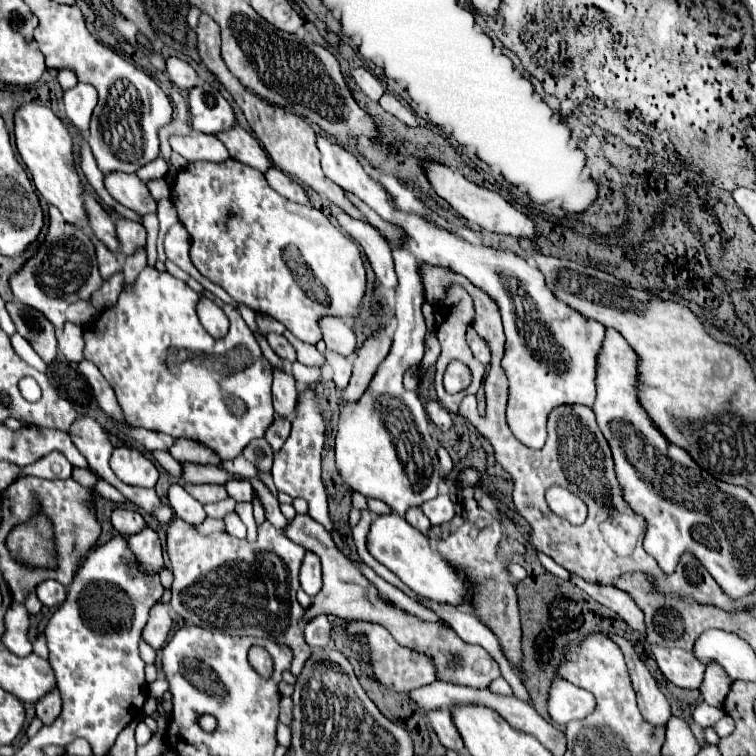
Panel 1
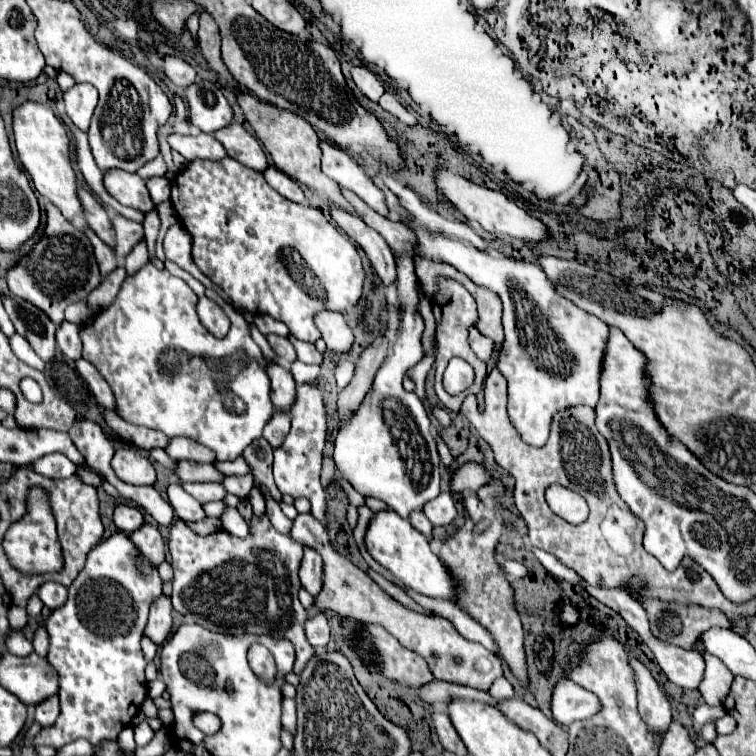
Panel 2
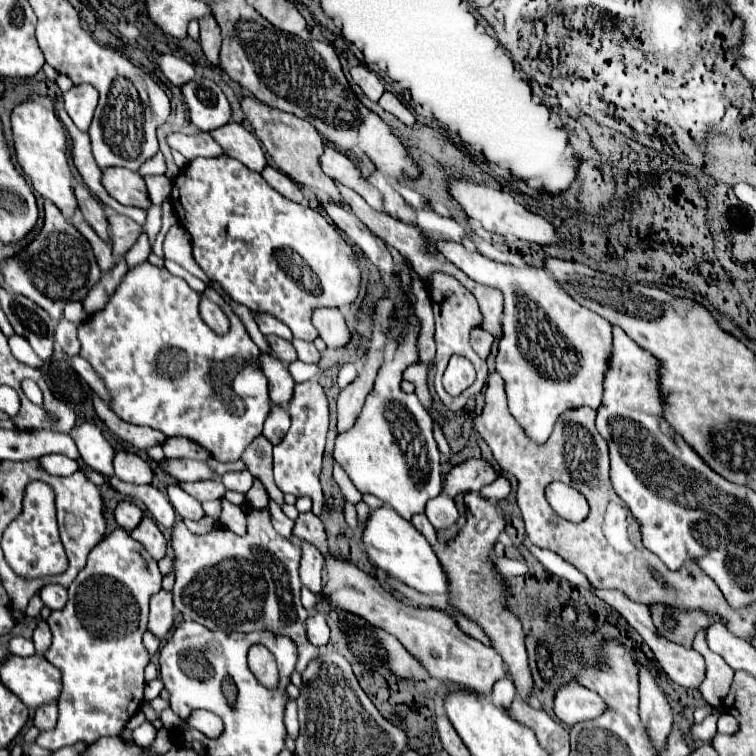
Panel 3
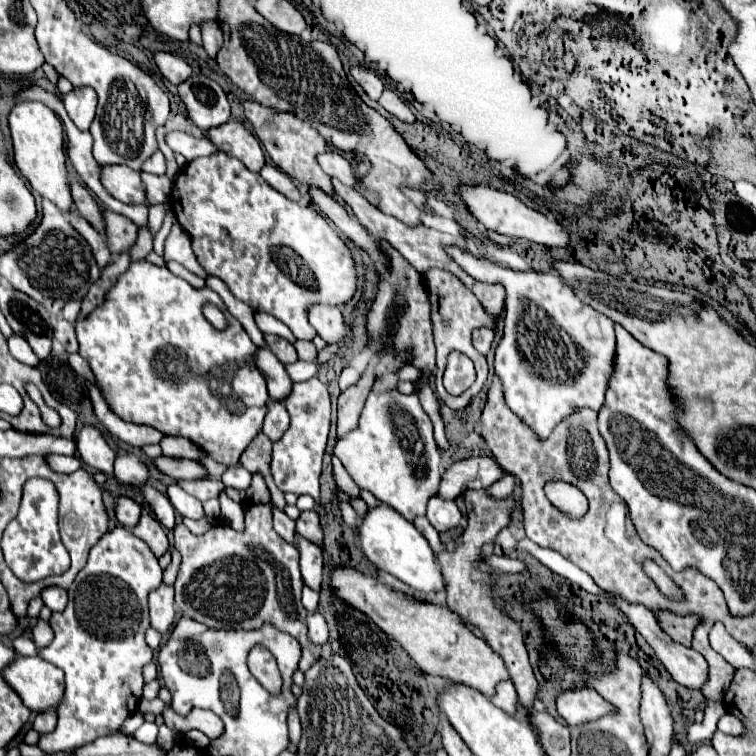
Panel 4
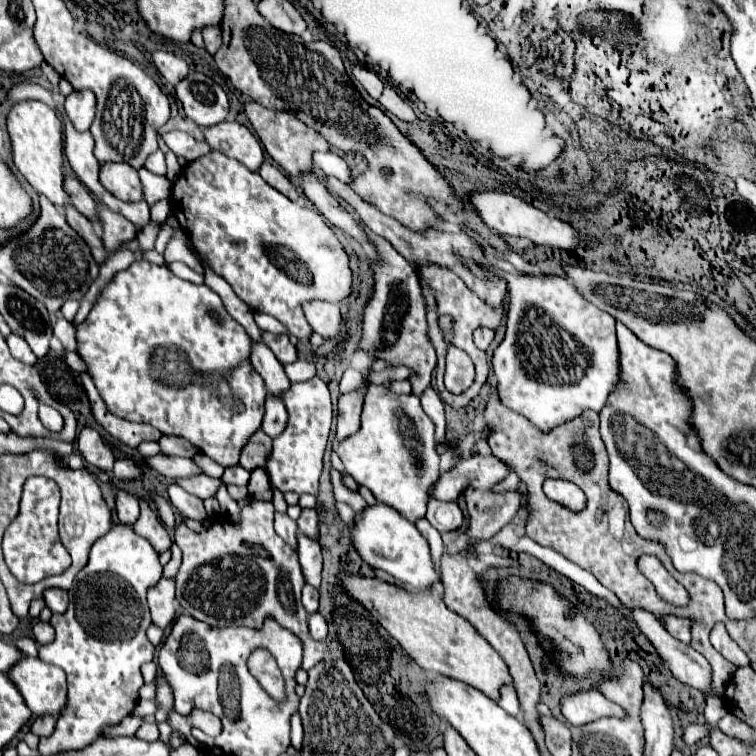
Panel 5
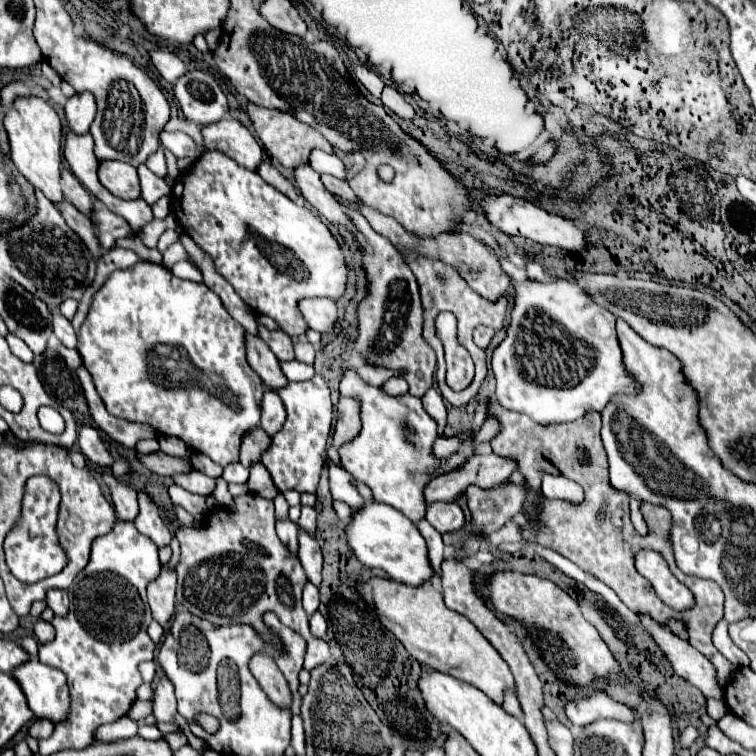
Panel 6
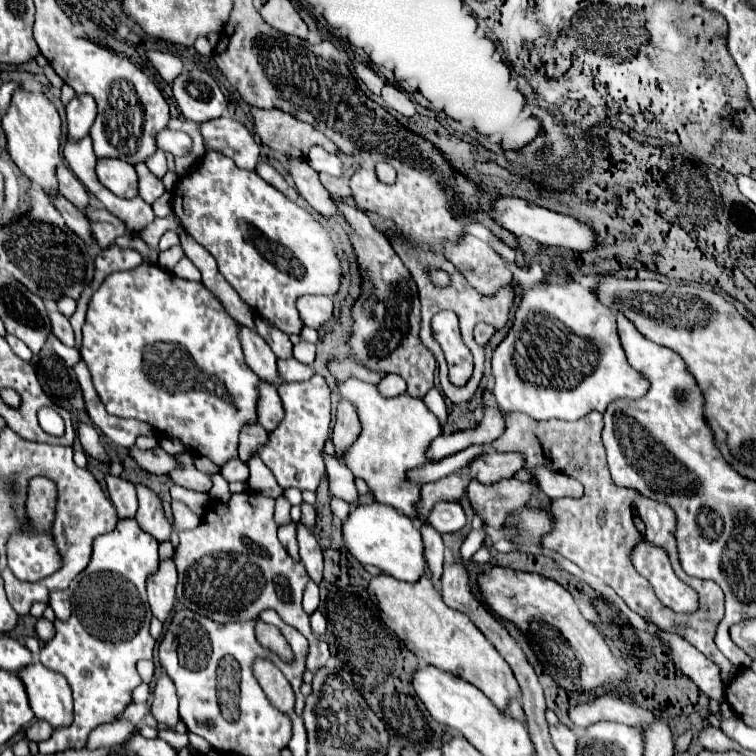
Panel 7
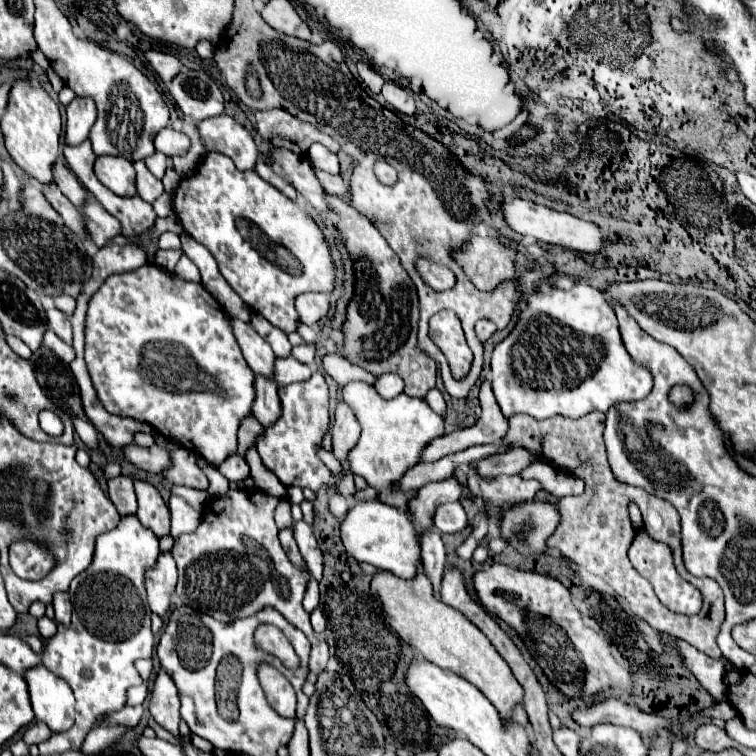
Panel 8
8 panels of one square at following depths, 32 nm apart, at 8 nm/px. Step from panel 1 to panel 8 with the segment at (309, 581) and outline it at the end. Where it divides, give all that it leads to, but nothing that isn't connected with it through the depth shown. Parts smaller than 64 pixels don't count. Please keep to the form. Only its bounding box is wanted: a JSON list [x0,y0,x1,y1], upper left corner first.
[294,520,322,580]

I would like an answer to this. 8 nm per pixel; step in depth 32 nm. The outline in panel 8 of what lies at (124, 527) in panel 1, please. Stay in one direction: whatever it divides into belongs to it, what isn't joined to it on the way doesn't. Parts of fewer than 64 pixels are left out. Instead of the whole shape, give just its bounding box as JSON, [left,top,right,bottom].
[107,476,136,516]

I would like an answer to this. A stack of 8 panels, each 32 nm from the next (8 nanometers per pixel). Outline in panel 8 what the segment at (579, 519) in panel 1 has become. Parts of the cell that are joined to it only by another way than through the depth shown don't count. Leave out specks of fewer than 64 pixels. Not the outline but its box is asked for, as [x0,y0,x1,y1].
[519,462,584,498]

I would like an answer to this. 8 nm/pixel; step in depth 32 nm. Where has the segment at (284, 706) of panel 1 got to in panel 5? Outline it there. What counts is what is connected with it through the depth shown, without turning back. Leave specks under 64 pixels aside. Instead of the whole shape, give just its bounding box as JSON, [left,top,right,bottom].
[290,714,302,750]

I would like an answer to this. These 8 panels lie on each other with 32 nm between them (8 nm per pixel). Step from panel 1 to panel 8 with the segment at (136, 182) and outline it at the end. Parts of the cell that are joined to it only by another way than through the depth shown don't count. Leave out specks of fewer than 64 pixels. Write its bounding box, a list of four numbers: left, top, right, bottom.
[96,156,136,196]

